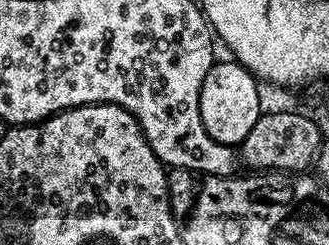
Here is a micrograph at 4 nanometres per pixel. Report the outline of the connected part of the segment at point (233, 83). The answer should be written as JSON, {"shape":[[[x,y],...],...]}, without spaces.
{"shape":[[[218,60],[207,71],[207,79],[203,79],[203,87],[199,91],[199,115],[211,139],[237,147],[243,139],[247,139],[247,135],[251,135],[251,127],[255,127],[261,118],[263,106],[261,93],[257,90],[258,78],[237,64],[236,60],[228,60]]]}

